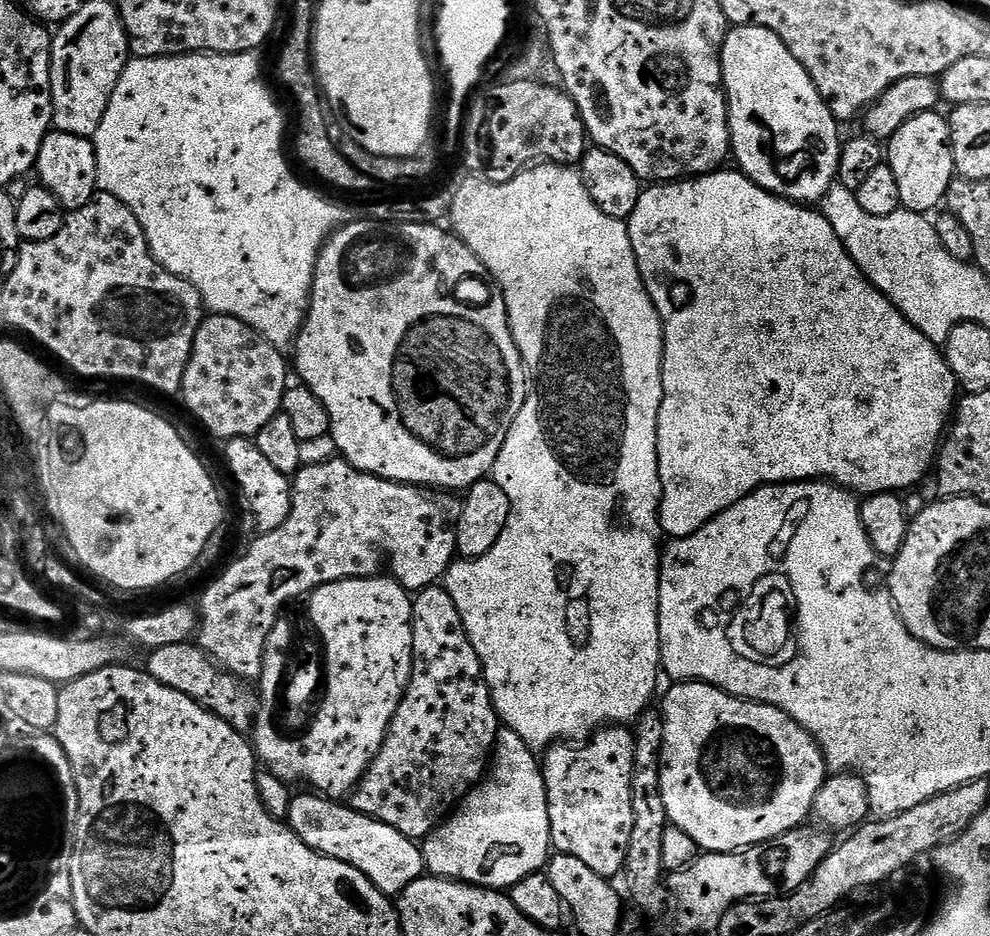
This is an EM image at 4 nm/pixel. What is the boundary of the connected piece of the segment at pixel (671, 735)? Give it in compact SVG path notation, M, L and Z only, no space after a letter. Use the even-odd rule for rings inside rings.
M676 682L664 696L662 711L664 713L664 745L660 751L660 780L662 799L666 806L669 821L677 824L704 852L739 852L741 848L752 848L755 844L764 844L767 840L778 838L782 834L801 827L809 819L812 803L818 790L826 779L824 753L812 735L794 718L787 716L769 704L759 704L756 700L740 700L713 684L699 682Z

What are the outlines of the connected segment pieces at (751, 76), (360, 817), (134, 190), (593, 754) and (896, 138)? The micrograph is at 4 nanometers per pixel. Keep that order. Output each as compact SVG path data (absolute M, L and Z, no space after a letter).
M757 24L742 26L741 28L729 27L725 31L724 44L720 48L720 61L722 62L722 74L724 75L724 95L728 98L728 125L730 126L730 138L732 139L731 155L734 160L736 156L737 162L740 163L737 164L739 171L749 176L758 186L762 186L762 190L766 190L775 196L781 196L784 200L793 200L795 204L805 206L819 205L824 196L831 190L833 184L837 183L840 175L841 125L834 118L832 111L828 109L828 104L822 98L822 94L818 94L818 90L814 86L810 74L806 74L802 62L798 62L798 58L794 58L794 54L790 54L786 42L782 42L782 38L778 34L774 34Z
M319 794L311 795L293 795L286 821L306 846L338 862L346 862L354 866L354 870L362 870L362 874L366 874L366 878L370 878L370 882L389 898L399 897L410 882L425 875L424 854L417 841L398 834L398 830L394 830L394 826L386 826L386 822L355 812L347 803Z
M189 52L187 56L159 56L158 58L132 58L110 94L110 106L102 114L102 126L91 137L96 147L96 187L100 192L109 192L118 202L122 202L138 218L146 234L152 256L178 278L190 282L194 290L204 299L205 309L217 316L233 316L246 326L258 330L265 338L281 350L295 345L296 335L308 317L308 302L312 299L312 280L316 277L316 263L325 240L345 223L344 212L332 200L319 196L312 188L307 188L292 173L288 160L284 157L284 116L272 97L272 92L260 81L260 55L255 52L235 52L229 56L206 52Z
M605 726L575 746L568 742L553 744L542 756L552 848L586 862L594 874L605 878L623 873L633 833L631 770L635 749L636 738L631 727Z
M936 110L919 112L887 141L886 163L890 170L894 170L894 179L898 182L898 191L902 197L900 207L905 212L935 213L945 203L948 187L956 176L952 125L947 115L939 116L938 113Z

